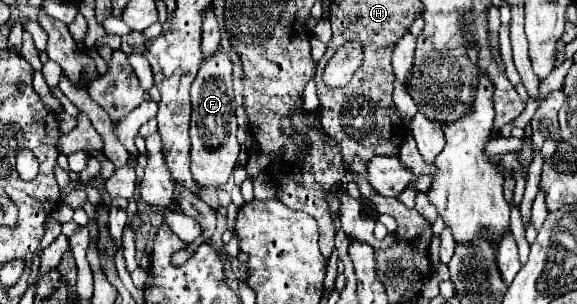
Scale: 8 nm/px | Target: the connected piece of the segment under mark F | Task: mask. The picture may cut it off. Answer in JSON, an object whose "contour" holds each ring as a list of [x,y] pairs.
{"contour":[[[220,47],[216,53],[206,57],[198,69],[198,77],[192,83],[190,97],[192,97],[192,123],[190,123],[190,137],[192,137],[192,149],[190,149],[190,171],[194,179],[204,187],[222,187],[238,159],[240,143],[236,139],[236,101],[234,101],[234,89],[232,89],[232,59],[228,53]]]}

